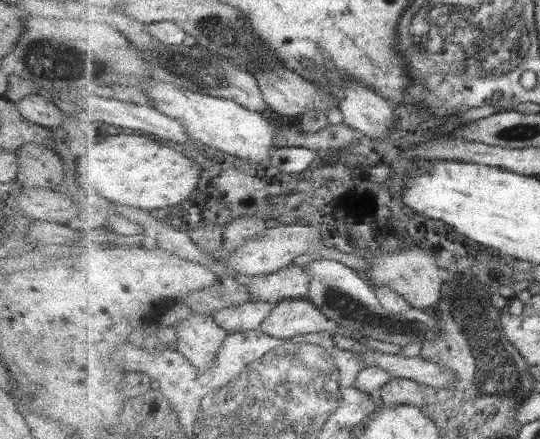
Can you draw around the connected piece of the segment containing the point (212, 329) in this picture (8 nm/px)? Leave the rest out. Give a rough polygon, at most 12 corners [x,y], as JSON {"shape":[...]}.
{"shape":[[215,314],[179,323],[179,350],[201,372],[217,363],[231,332]]}

